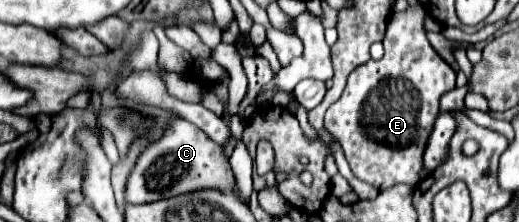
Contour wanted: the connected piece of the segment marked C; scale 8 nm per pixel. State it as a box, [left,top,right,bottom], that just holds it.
[125,120,237,204]

